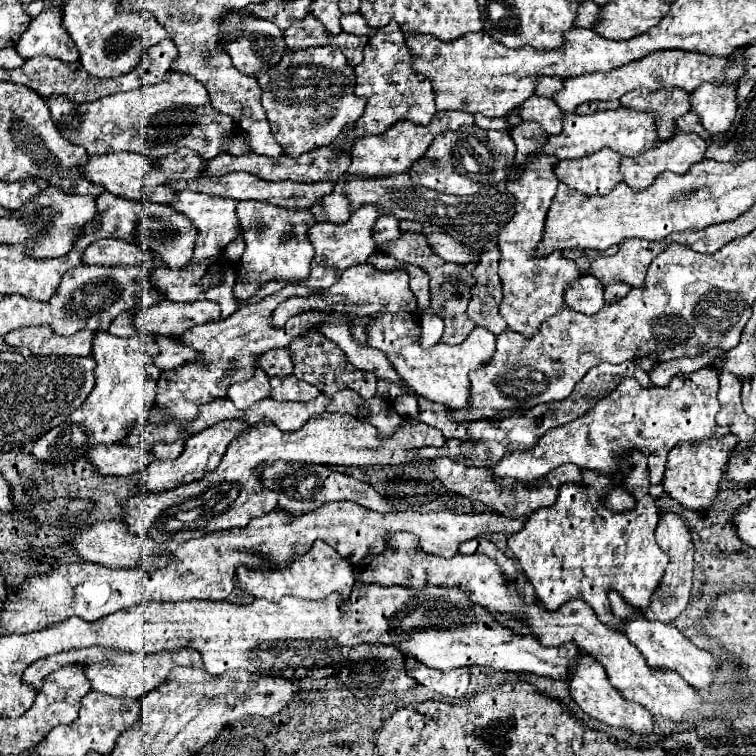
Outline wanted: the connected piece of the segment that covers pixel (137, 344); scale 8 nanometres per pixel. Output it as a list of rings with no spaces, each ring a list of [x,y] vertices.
[[[108,331],[96,333],[96,343],[92,347],[92,357],[96,349],[96,387],[64,425],[54,427],[44,437],[40,437],[40,441],[36,441],[32,449],[36,459],[52,465],[74,463],[94,445],[122,441],[130,433],[132,423],[136,423],[140,417],[148,417],[156,397],[156,381],[160,377],[160,371],[152,365],[152,357],[158,353],[156,341],[152,341],[152,337],[154,335],[150,333],[136,333],[134,337],[122,339],[110,335]]]

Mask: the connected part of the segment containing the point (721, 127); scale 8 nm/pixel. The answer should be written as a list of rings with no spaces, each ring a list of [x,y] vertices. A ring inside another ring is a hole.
[[[736,55],[730,59],[734,61],[732,73],[728,73],[728,77],[732,77],[732,85],[704,83],[690,95],[690,111],[700,117],[702,127],[710,135],[726,133],[736,117],[736,83],[744,75],[744,57]]]

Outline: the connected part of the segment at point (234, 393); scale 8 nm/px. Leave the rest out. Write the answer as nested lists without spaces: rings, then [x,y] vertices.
[[[256,369],[256,375],[250,381],[230,385],[228,397],[238,409],[248,409],[254,403],[270,397],[270,379],[262,369]]]

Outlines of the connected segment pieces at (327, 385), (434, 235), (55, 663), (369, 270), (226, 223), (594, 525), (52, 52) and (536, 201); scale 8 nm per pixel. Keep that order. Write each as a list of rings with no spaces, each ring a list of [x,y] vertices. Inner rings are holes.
[[[308,333],[308,337],[300,337],[300,341],[294,341],[290,345],[292,363],[294,363],[294,375],[314,387],[320,389],[320,393],[332,397],[340,389],[354,389],[360,397],[370,399],[376,395],[376,375],[368,371],[360,371],[352,365],[348,365],[348,359],[344,357],[344,351],[338,351],[338,345],[332,355],[328,355],[328,339],[322,333]]]
[[[400,221],[400,229],[402,231],[424,233],[428,237],[428,243],[430,243],[432,251],[436,251],[444,261],[452,261],[452,263],[460,263],[460,265],[470,265],[470,263],[476,265],[480,261],[482,251],[470,249],[470,247],[458,243],[454,237],[450,237],[448,233],[444,233],[444,229],[440,229],[438,225]]]
[[[88,647],[88,649],[72,649],[68,653],[56,653],[48,659],[40,659],[36,663],[32,663],[26,671],[24,671],[24,681],[34,685],[36,689],[40,689],[44,677],[48,673],[52,673],[54,669],[66,665],[66,663],[86,663],[86,677],[92,683],[94,691],[112,695],[112,697],[142,697],[148,691],[156,689],[158,685],[162,685],[168,679],[168,673],[174,667],[174,651],[164,651],[164,653],[120,653],[120,651],[112,651],[112,649],[98,649],[98,647]]]
[[[370,263],[354,265],[342,273],[342,277],[320,295],[312,297],[290,297],[280,303],[272,313],[272,325],[280,327],[288,321],[288,317],[302,311],[336,311],[336,313],[352,313],[352,315],[374,315],[374,313],[398,313],[398,311],[414,311],[416,297],[408,287],[408,271],[392,269],[382,271]]]
[[[180,191],[176,195],[176,201],[172,201],[174,209],[184,213],[188,219],[192,219],[192,225],[198,229],[198,239],[196,239],[196,249],[194,249],[194,261],[204,261],[212,255],[216,255],[220,249],[224,249],[232,239],[240,235],[240,223],[236,217],[236,199],[230,197],[220,197],[220,195],[206,195],[206,193],[196,193],[196,191]]]
[[[632,453],[630,461],[634,467],[624,477],[606,477],[596,471],[584,471],[582,481],[588,489],[564,483],[552,507],[538,509],[526,519],[522,531],[508,537],[508,549],[518,559],[526,579],[534,587],[536,599],[546,611],[556,611],[570,599],[582,599],[596,611],[598,619],[608,625],[608,629],[620,631],[628,619],[620,619],[612,613],[608,591],[616,589],[634,611],[644,611],[650,597],[660,587],[660,579],[668,567],[668,555],[660,551],[654,541],[658,507],[656,499],[648,493],[648,465],[638,453]],[[616,481],[632,491],[638,501],[636,509],[612,513],[604,507],[600,497],[604,497],[606,487]]]
[[[54,3],[50,11],[34,17],[22,39],[16,45],[16,53],[24,59],[46,55],[52,59],[60,59],[64,63],[78,61],[78,49],[74,41],[60,29],[60,5]]]
[[[520,123],[510,131],[516,143],[516,161],[524,161],[524,173],[516,181],[508,181],[506,189],[510,189],[516,197],[516,213],[510,223],[500,231],[496,247],[500,249],[500,279],[502,279],[502,305],[500,315],[508,323],[508,327],[524,337],[534,337],[540,325],[556,315],[558,311],[566,309],[564,293],[566,289],[582,277],[582,271],[572,259],[566,259],[562,251],[552,251],[550,255],[534,255],[538,243],[544,237],[546,227],[546,211],[556,195],[558,177],[554,173],[556,157],[538,157],[526,161],[526,155],[536,153],[542,149],[548,135],[536,123]]]

